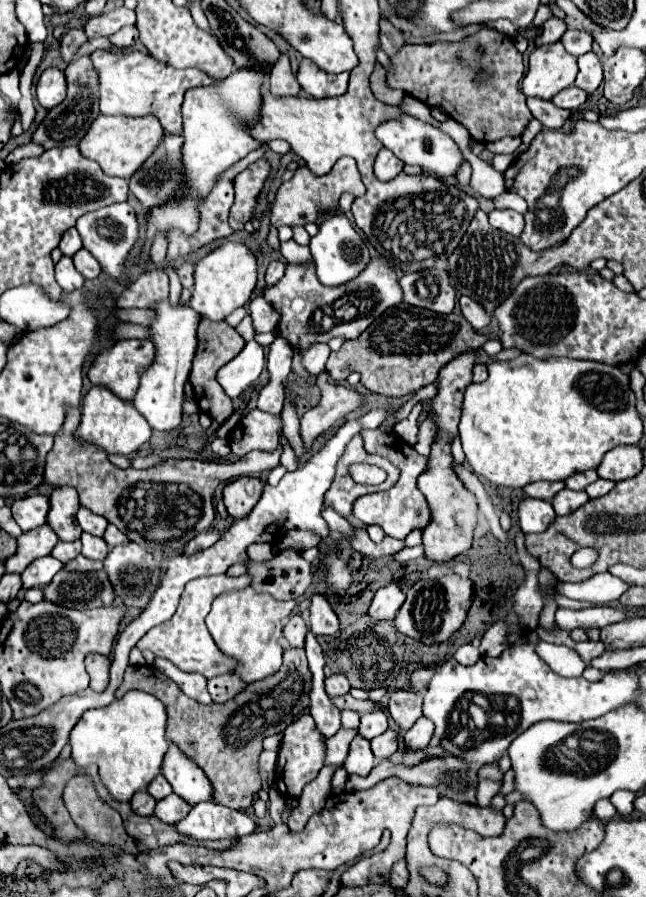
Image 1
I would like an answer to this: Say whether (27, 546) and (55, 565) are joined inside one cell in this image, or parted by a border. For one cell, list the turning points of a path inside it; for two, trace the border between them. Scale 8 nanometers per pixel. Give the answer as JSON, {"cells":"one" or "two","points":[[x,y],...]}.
{"cells":"two","points":[[21,574],[34,560],[36,560],[36,558],[43,558],[51,555]]}

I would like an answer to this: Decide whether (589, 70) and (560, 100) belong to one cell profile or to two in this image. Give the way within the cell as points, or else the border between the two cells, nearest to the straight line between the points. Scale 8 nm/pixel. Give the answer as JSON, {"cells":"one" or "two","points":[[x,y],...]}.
{"cells":"two","points":[[573,85],[576,85],[578,88],[581,88],[582,90],[585,90],[590,95]]}

